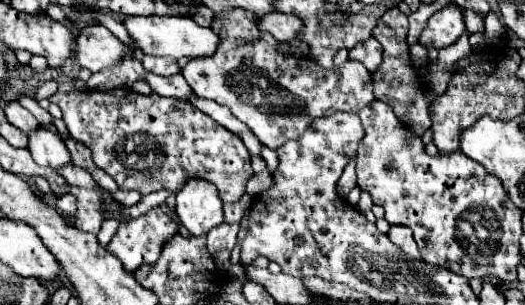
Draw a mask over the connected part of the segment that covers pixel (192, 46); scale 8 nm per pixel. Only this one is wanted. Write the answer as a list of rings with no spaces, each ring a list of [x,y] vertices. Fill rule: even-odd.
[[[129,16],[125,22],[125,28],[137,42],[137,46],[145,54],[155,56],[169,56],[169,58],[207,58],[213,56],[219,46],[219,36],[205,26],[195,24],[191,18],[179,18],[179,16]]]

